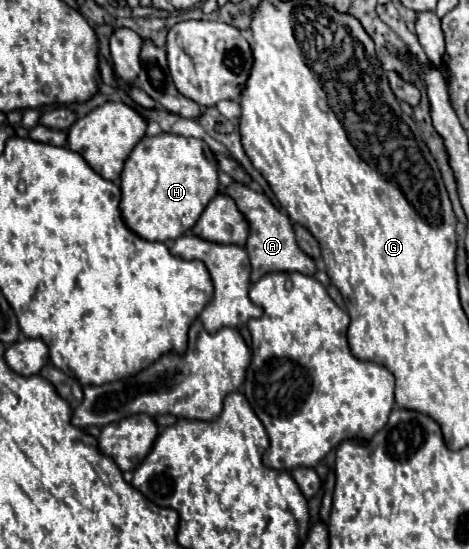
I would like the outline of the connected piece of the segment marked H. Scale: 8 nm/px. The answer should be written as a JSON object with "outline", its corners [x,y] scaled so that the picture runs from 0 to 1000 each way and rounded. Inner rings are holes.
{"outline":[[[341,242],[333,250],[307,250],[269,290],[260,322],[256,322],[256,388],[273,417],[311,439],[358,439],[401,424],[448,362],[465,352],[465,304],[456,279],[431,253],[384,250],[367,242]]]}

